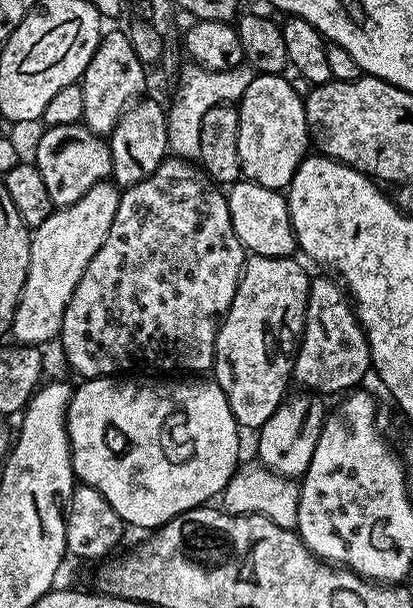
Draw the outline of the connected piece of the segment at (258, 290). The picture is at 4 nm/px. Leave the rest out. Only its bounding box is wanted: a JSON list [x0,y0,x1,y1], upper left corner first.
[214,256,310,431]

